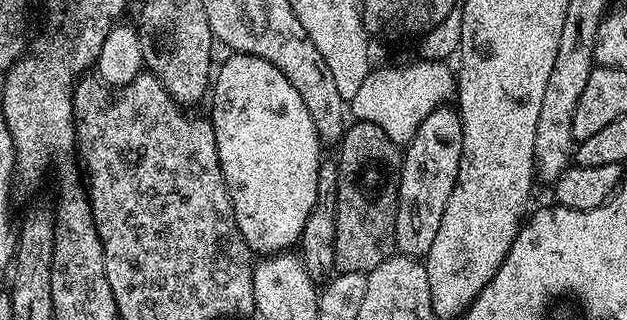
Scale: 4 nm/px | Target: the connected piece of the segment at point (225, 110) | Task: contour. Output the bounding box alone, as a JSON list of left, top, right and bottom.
[210,53,322,255]

